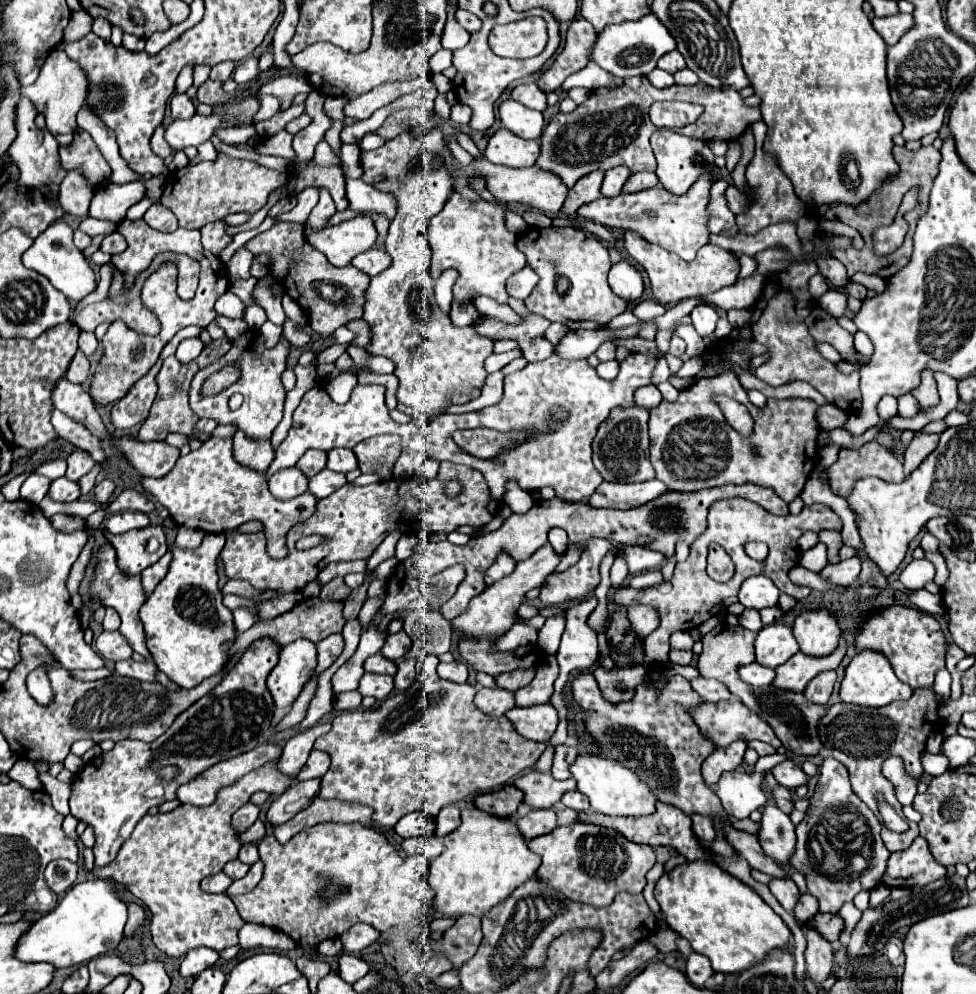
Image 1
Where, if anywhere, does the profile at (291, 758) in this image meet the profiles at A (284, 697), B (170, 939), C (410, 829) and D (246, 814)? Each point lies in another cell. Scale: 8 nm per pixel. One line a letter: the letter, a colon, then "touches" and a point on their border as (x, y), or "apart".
A: apart
B: touches (282, 772)
C: apart
D: apart

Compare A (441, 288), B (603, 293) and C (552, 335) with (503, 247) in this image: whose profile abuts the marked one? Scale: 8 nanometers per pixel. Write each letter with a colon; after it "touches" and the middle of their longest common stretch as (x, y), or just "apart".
A: touches (454, 282)
B: touches (520, 250)
C: apart

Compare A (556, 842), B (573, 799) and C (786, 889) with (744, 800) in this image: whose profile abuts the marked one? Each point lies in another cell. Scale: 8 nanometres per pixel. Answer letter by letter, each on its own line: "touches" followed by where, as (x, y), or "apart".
A: apart
B: apart
C: apart

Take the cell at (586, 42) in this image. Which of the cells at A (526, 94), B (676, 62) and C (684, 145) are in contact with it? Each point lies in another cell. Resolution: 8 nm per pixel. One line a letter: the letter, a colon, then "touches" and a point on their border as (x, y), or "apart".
A: touches (540, 88)
B: apart
C: apart

